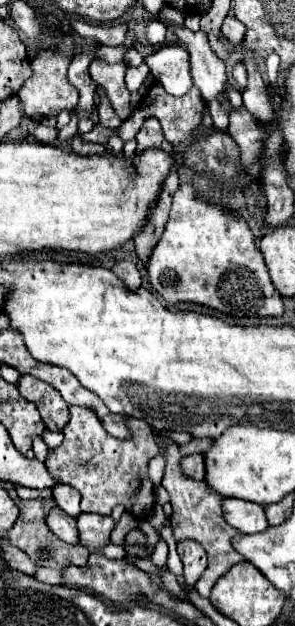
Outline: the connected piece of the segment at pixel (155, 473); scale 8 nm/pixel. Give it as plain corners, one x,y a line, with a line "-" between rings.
154,431
154,433
156,433
154,434
156,444
162,447
162,443
164,443
164,451
162,451
162,453
164,453
164,459
166,459
166,471
164,471
164,459
162,459
162,455
156,455
156,457
148,463
148,479
154,483
154,487
158,487
160,481
162,481
162,487
170,493
170,499
172,499
172,533
174,533
174,541
194,539
194,541
198,541
198,543
206,549
210,563
208,563
208,569
202,573
202,577
196,581
194,589
196,589
202,597
210,597
210,591
212,591
212,587
216,585
216,581
218,581
232,565
238,565
238,563
244,563
244,561
246,561
246,559
232,547
232,539
234,539
236,535
240,535
240,531
236,531
232,525
228,525
228,523
224,521
224,515
222,515
224,497
222,497
220,493
216,493
206,481
196,481
196,479
192,479
192,477
184,477
184,471
180,469
180,459
182,459
182,456
192,455
194,451
204,453
206,449
210,449
210,447
214,445
214,439
212,439
212,437
202,437
202,439
198,439
198,441
194,439
194,441
190,441
190,443
178,445
176,441
168,439
162,431

